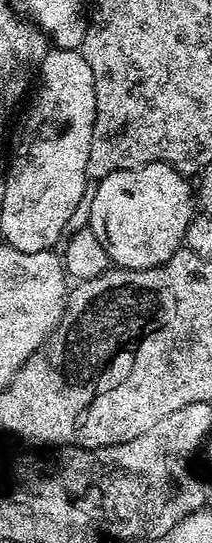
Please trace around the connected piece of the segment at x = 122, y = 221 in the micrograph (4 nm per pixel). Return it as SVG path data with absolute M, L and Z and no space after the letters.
M144 164L141 168L128 168L127 170L119 170L115 174L107 174L107 178L96 181L97 189L95 194L89 197L89 222L87 227L95 234L95 238L99 238L99 242L103 242L103 250L107 250L110 261L116 267L130 268L131 270L147 270L159 266L163 262L167 262L167 258L171 258L171 254L175 254L184 245L185 235L187 234L187 226L191 222L191 218L195 214L195 188L191 183L188 184L186 177L175 171L172 164Z

